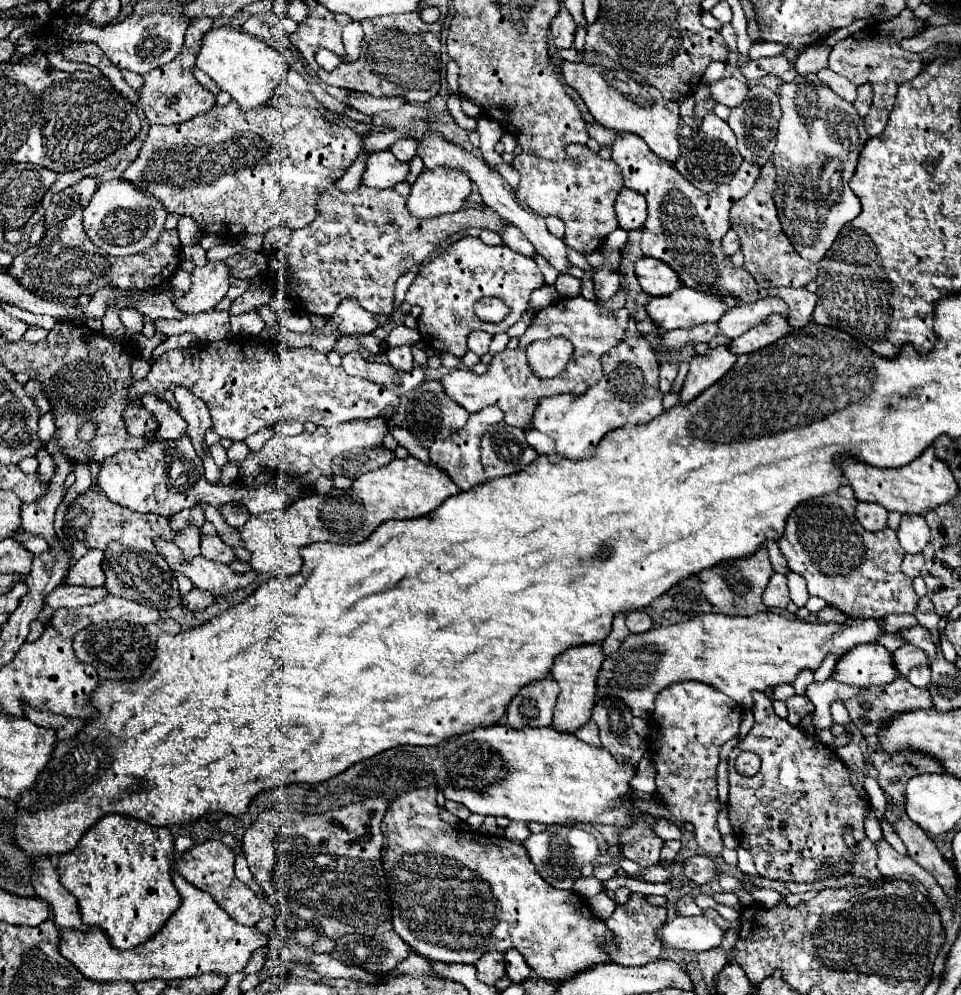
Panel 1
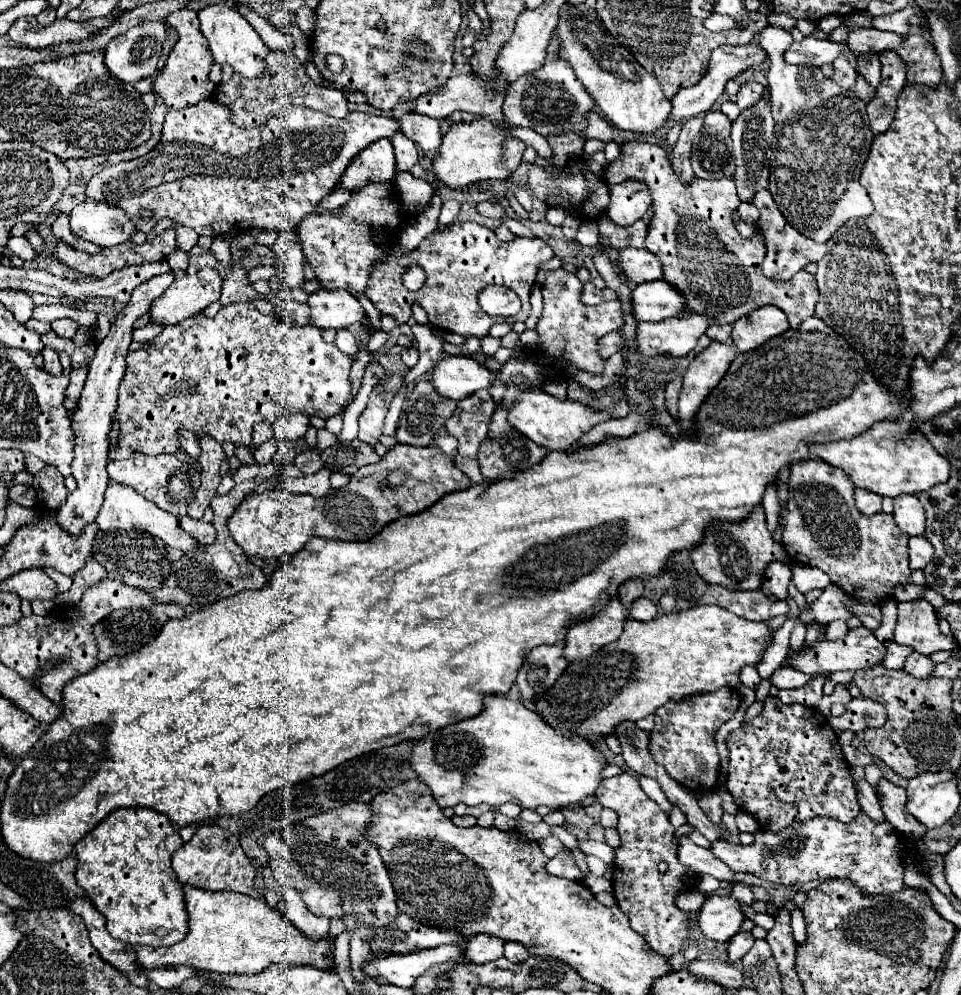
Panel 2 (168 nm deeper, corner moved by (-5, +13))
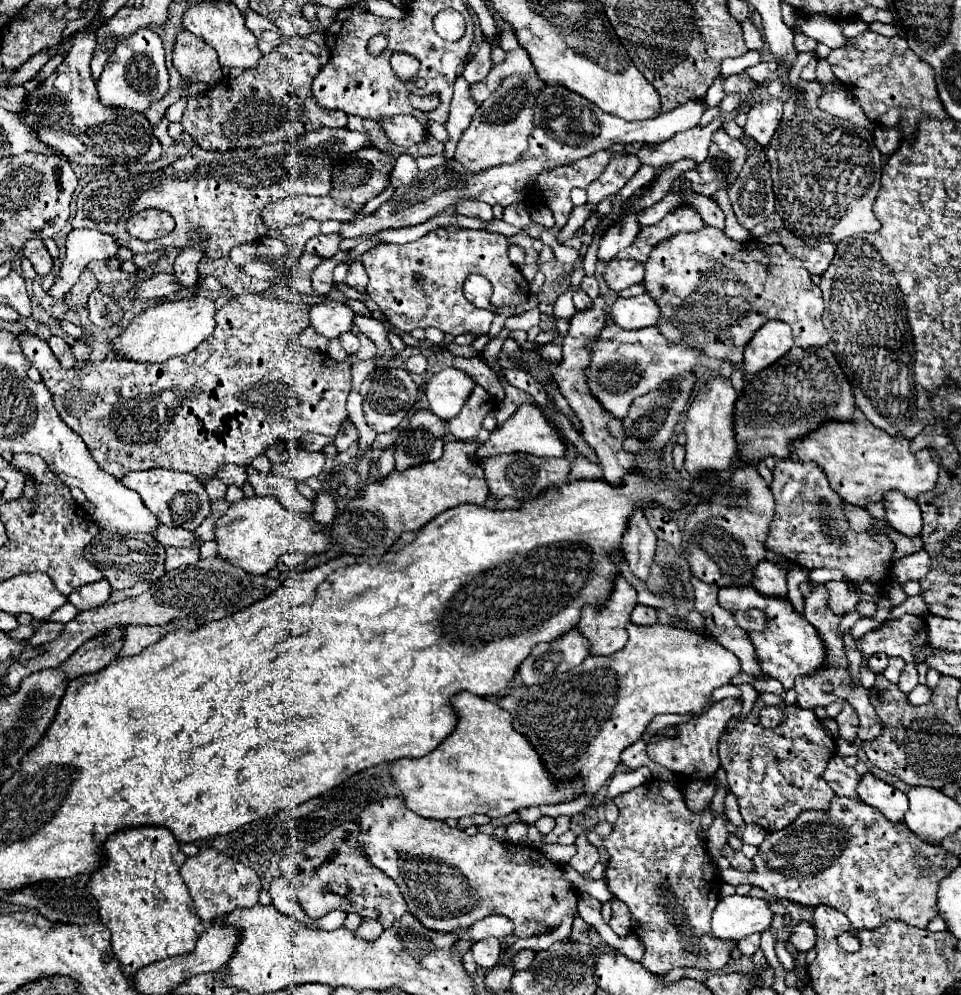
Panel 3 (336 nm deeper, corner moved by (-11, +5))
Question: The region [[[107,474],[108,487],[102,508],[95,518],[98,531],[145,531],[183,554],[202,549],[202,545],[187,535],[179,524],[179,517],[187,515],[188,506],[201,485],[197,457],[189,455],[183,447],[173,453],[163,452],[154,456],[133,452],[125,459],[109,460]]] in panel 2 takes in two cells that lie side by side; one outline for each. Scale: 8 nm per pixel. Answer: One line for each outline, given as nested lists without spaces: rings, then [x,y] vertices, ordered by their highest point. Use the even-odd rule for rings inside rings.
[[[183,447],[173,453],[163,452],[149,456],[133,452],[125,459],[109,460],[107,474],[109,480],[133,488],[145,500],[178,517],[187,515],[188,506],[194,501],[201,485],[199,459],[189,455]]]
[[[112,480],[108,481],[108,487],[104,494],[102,508],[95,518],[98,531],[125,530],[145,531],[150,535],[162,540],[165,546],[176,549],[186,554],[191,551],[202,549],[202,545],[194,537],[187,535],[179,524],[179,517],[161,510],[156,504],[145,500],[133,488],[123,484],[117,484]]]

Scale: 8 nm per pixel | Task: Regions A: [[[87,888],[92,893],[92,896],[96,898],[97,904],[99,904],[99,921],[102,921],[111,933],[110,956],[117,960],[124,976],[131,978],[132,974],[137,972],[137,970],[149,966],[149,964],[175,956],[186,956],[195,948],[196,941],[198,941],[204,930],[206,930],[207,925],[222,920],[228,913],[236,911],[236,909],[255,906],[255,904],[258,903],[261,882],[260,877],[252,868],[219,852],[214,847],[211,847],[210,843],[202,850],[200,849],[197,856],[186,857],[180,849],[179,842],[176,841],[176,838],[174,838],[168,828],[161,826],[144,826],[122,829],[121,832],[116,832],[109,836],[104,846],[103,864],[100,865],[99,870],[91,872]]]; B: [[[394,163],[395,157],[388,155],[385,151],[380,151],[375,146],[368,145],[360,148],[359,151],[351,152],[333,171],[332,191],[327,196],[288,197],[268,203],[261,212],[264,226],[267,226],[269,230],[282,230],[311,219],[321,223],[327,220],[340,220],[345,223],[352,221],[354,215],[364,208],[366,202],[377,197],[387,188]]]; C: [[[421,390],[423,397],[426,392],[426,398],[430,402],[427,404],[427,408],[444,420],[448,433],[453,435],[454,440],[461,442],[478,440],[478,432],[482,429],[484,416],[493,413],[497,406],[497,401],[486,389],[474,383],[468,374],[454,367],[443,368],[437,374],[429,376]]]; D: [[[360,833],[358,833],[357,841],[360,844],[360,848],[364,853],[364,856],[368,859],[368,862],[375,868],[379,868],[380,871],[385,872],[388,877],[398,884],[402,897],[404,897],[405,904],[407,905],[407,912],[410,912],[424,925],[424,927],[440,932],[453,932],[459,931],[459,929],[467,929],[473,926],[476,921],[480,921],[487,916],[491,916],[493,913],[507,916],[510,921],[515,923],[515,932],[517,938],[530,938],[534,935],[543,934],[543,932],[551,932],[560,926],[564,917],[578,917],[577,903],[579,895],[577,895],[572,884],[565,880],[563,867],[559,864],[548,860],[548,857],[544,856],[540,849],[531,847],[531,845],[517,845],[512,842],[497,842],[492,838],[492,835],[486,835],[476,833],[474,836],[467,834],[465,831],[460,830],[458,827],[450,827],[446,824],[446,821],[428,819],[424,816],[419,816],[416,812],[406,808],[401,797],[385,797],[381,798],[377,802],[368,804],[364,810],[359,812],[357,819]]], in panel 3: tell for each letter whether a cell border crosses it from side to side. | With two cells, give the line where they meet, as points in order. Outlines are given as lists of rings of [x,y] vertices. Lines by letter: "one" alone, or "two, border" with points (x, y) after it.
A: two, border (187, 857), (180, 866), (179, 874), (187, 887), (196, 914), (206, 925)
B: one
C: two, border (474, 383), (457, 414), (446, 422)
D: one

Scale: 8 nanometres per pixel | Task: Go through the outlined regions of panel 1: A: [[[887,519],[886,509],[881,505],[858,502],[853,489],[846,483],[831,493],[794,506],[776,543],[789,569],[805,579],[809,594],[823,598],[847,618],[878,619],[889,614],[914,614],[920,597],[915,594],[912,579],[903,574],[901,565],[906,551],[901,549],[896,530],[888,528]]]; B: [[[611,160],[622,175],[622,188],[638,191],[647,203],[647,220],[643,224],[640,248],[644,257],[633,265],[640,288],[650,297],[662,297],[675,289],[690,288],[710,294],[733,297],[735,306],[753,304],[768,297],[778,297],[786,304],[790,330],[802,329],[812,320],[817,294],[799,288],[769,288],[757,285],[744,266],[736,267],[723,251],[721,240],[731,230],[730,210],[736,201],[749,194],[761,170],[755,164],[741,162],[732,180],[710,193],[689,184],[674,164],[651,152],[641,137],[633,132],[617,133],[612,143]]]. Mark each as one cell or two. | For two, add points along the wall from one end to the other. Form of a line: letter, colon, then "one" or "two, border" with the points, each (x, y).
A: two, border (858, 502), (854, 508), (854, 516), (865, 529), (873, 531), (887, 528)
B: two, border (645, 256), (653, 256), (664, 262), (676, 274), (677, 280), (683, 287)

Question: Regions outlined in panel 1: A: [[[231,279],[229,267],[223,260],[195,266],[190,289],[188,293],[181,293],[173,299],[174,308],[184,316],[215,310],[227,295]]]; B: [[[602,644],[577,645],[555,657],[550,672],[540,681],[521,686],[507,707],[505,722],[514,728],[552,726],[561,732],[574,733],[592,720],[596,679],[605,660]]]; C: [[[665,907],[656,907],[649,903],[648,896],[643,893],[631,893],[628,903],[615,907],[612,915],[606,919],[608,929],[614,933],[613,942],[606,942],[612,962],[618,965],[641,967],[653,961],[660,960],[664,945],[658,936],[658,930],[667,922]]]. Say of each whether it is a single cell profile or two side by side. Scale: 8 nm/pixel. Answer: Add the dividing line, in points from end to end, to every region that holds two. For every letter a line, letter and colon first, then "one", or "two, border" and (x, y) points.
A: one
B: two, border (549, 672), (559, 687), (552, 711), (552, 725)
C: one

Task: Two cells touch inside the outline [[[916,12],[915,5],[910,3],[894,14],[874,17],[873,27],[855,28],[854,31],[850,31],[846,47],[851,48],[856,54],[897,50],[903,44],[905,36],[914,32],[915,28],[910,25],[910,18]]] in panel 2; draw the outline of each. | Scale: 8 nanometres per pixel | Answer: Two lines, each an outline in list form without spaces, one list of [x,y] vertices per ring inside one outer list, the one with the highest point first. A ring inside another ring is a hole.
[[[910,3],[906,8],[887,14],[885,16],[874,17],[873,28],[887,30],[907,36],[914,32],[915,28],[910,25],[910,18],[917,12],[915,5]]]
[[[862,27],[850,31],[846,47],[851,48],[856,54],[869,51],[877,54],[884,50],[897,50],[903,44],[903,39],[905,36],[896,32]]]

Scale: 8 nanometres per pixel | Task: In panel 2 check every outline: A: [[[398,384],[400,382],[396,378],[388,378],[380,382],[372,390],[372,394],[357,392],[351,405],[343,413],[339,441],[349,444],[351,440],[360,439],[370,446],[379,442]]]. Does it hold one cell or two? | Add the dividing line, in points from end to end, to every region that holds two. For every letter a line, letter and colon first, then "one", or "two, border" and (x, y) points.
A: two, border (370, 394), (365, 406), (359, 413), (357, 438)

